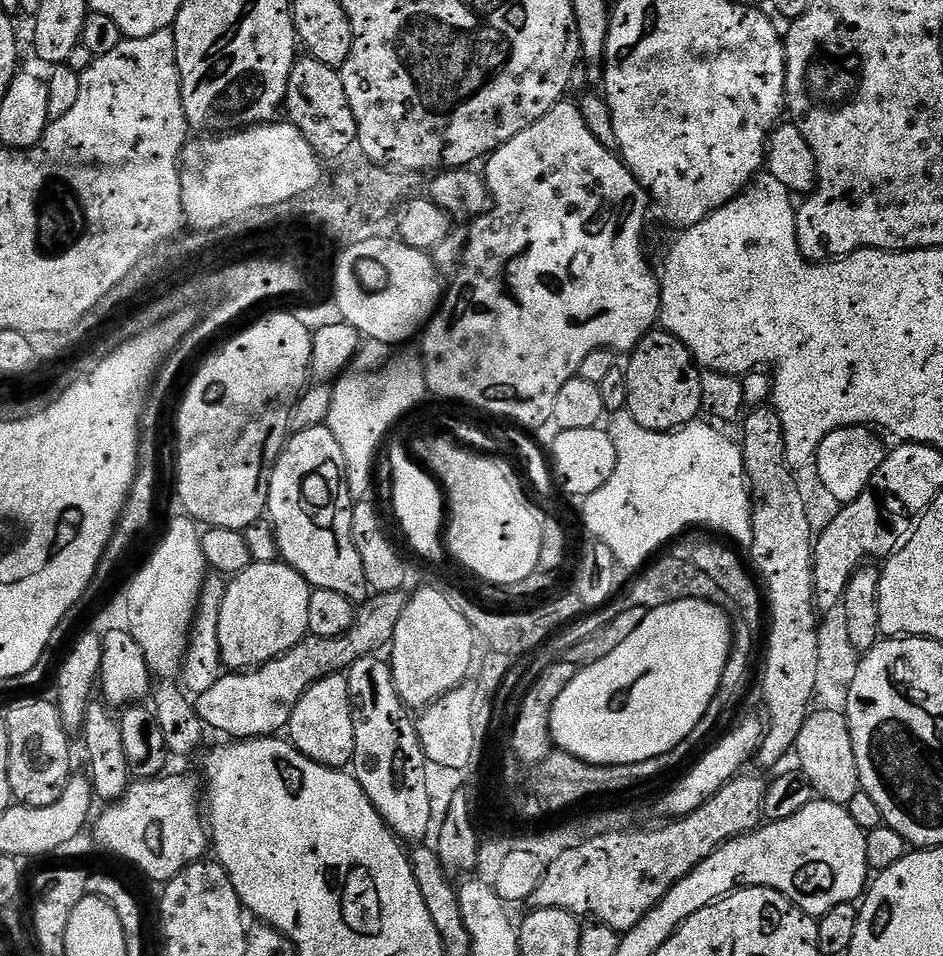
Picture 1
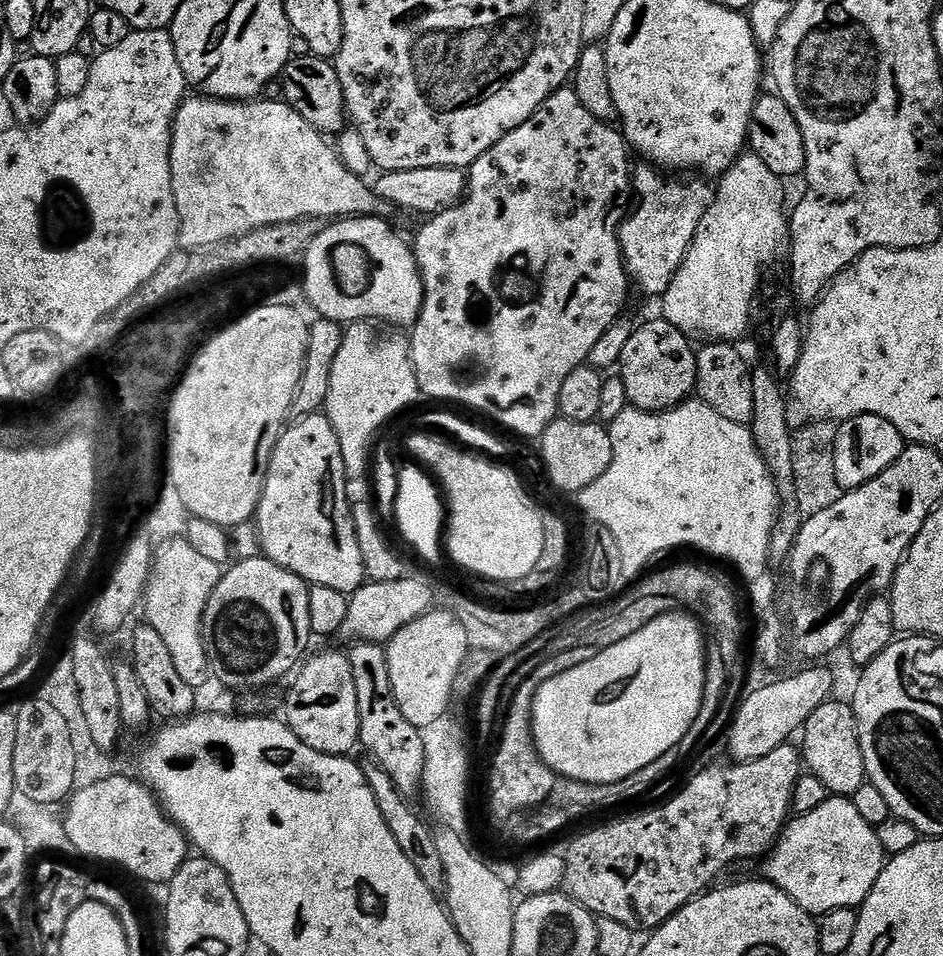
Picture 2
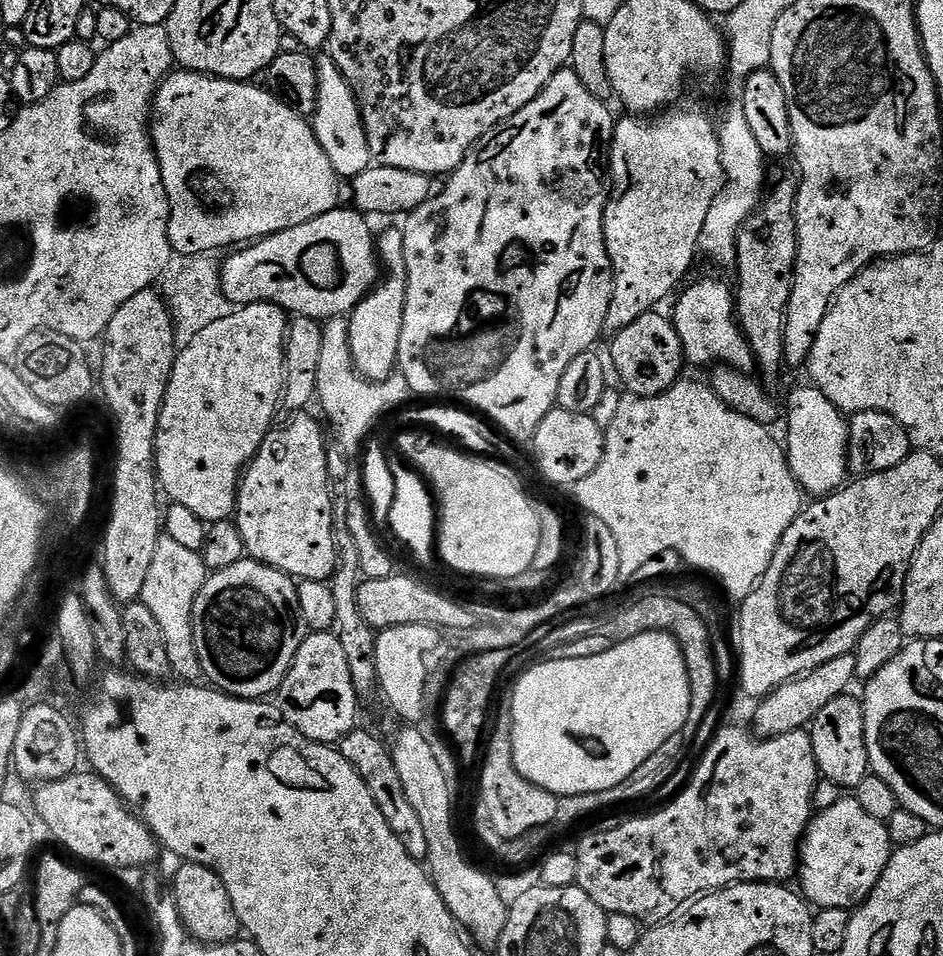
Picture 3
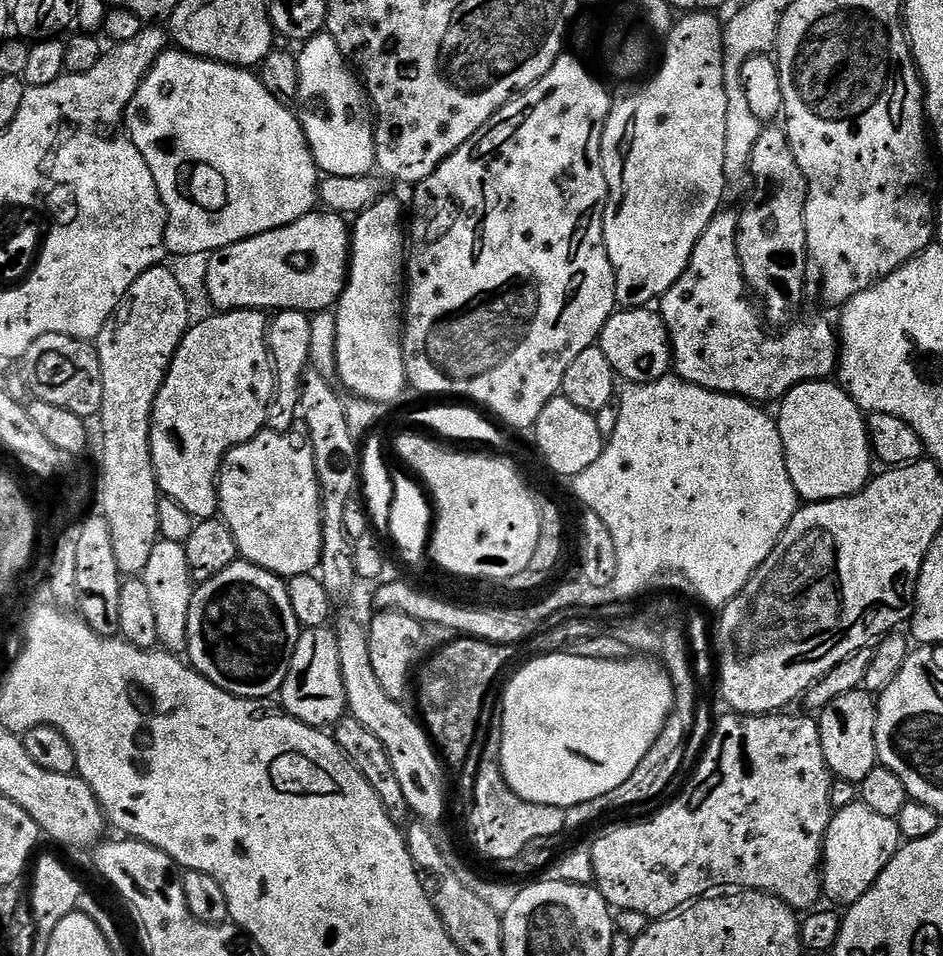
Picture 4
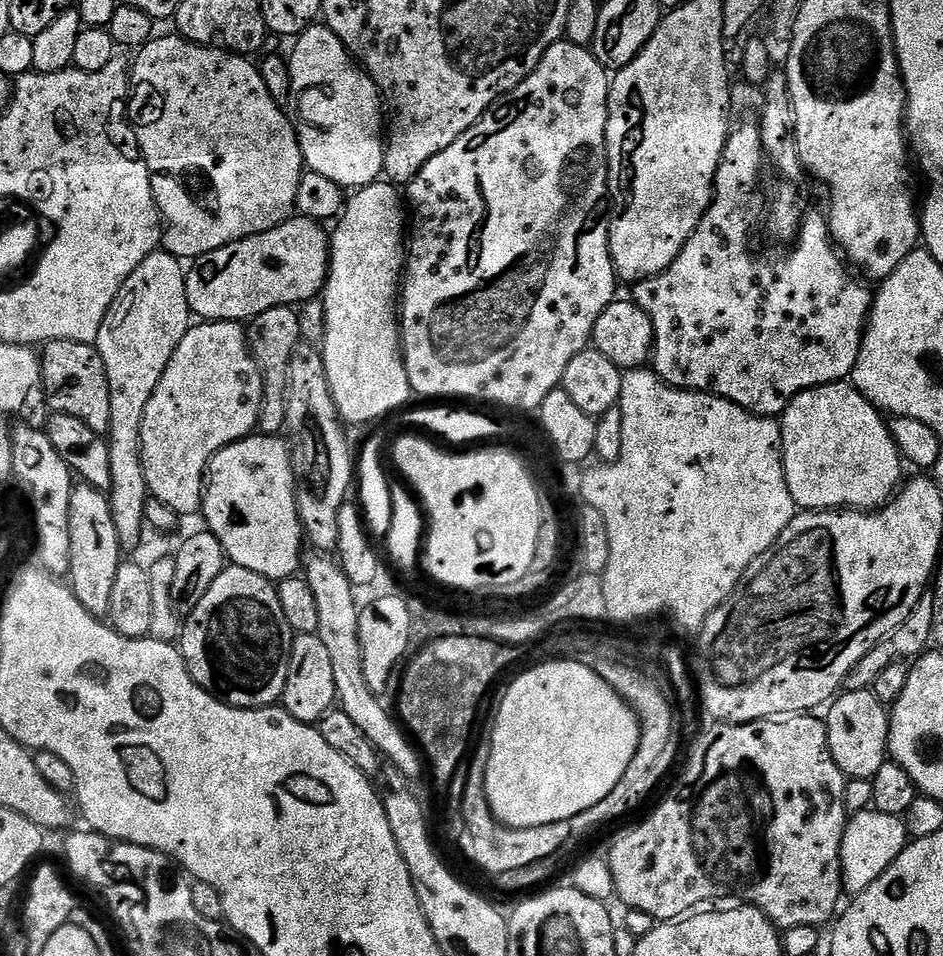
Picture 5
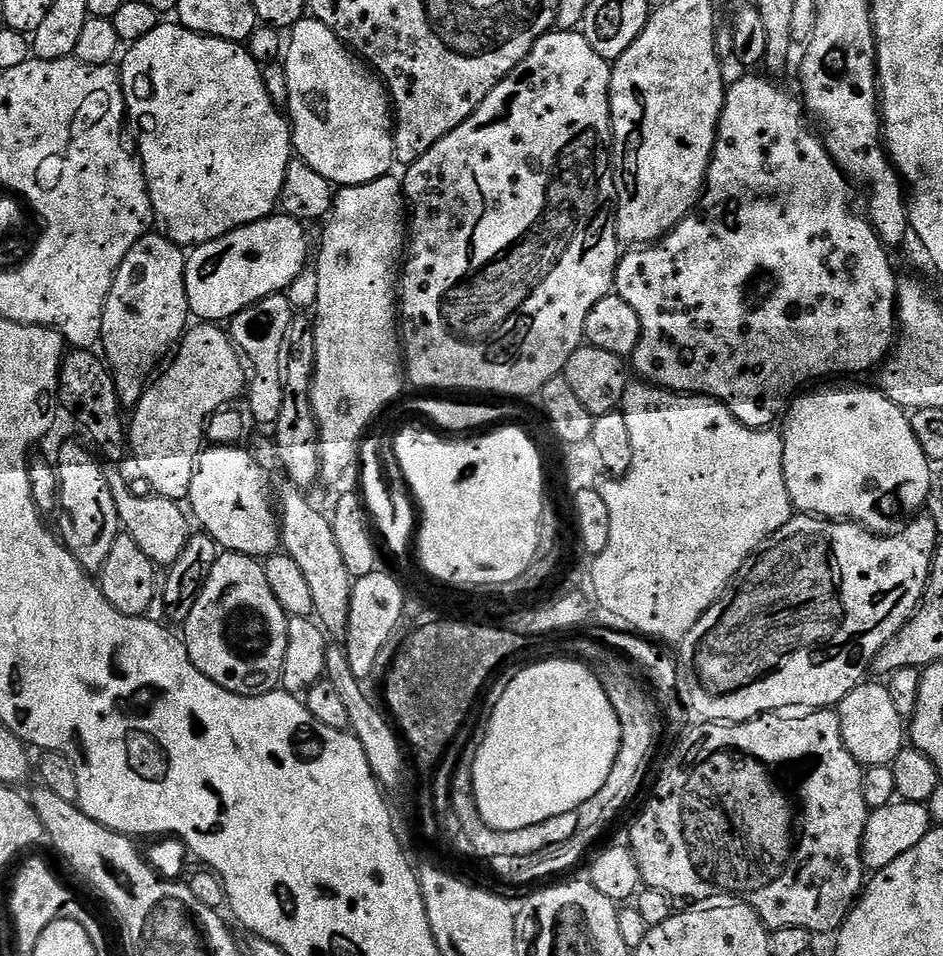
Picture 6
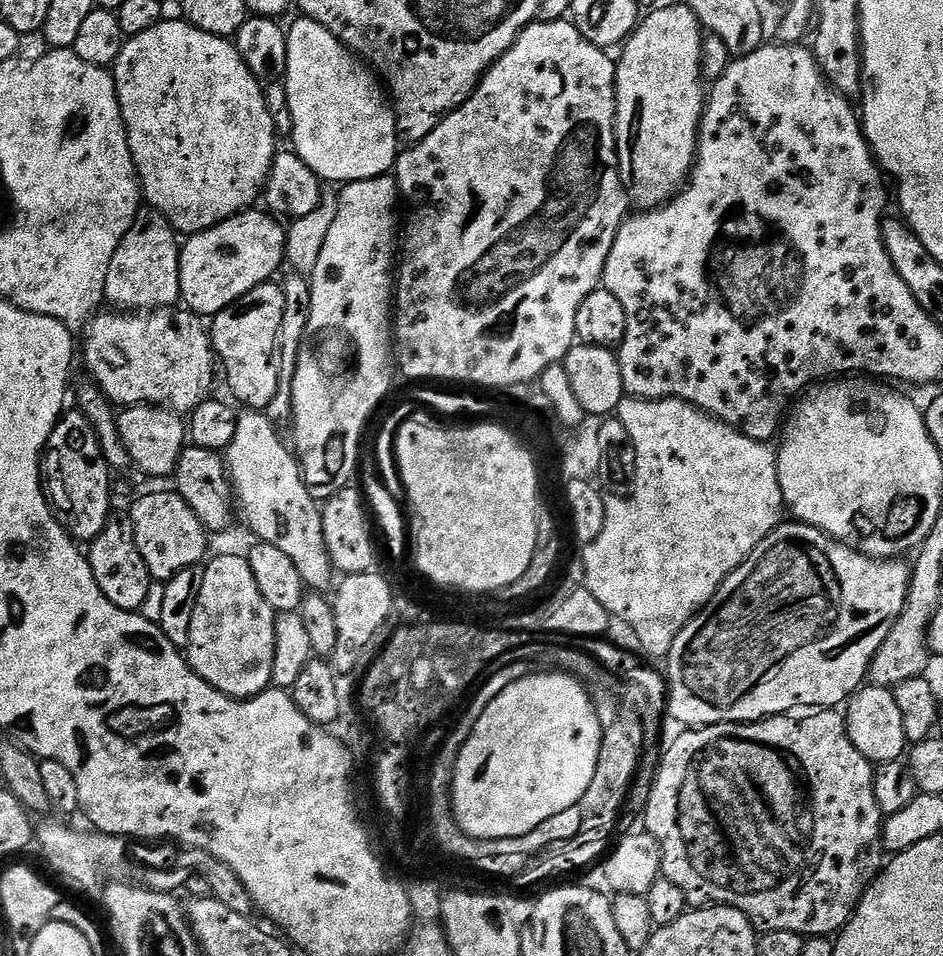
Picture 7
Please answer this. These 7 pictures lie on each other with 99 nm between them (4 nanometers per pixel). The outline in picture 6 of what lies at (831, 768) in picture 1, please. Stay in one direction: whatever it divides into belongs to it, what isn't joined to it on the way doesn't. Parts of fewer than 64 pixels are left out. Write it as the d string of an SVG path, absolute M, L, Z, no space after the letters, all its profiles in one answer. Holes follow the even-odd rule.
M862 682L838 705L842 742L846 750L864 768L873 768L883 764L892 765L894 758L906 747L906 720L898 714L890 690L883 684Z

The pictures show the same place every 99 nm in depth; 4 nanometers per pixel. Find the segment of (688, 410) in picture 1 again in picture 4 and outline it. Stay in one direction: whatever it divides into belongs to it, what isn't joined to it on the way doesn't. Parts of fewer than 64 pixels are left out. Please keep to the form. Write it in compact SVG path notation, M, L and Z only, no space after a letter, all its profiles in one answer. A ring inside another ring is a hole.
M651 307L613 312L600 332L598 346L602 354L610 358L610 366L616 371L617 377L629 384L658 382L673 371L672 343L668 337L668 327L664 325L659 311Z

